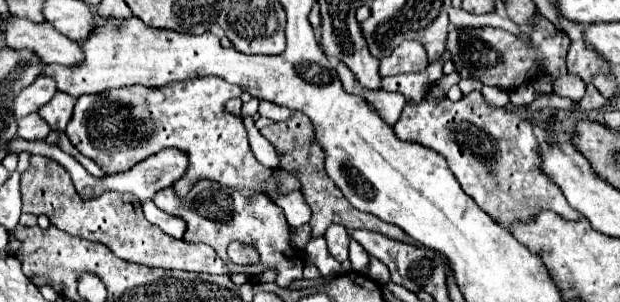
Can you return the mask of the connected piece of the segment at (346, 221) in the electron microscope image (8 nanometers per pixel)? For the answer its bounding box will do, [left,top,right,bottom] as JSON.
[261,112,411,242]

